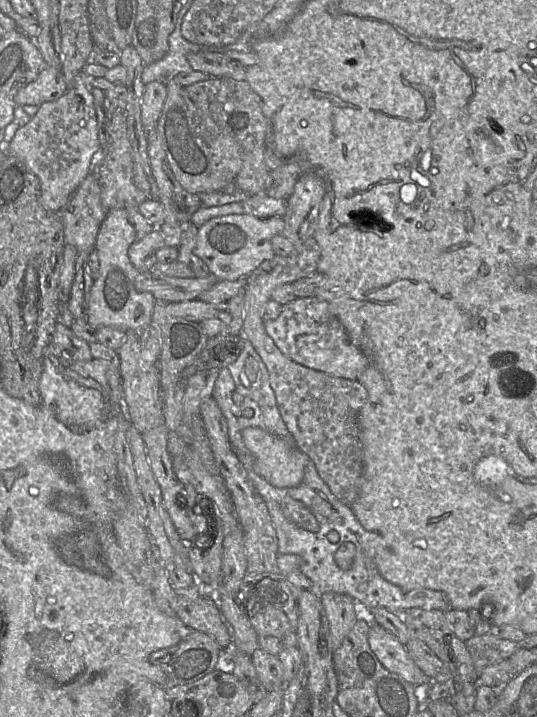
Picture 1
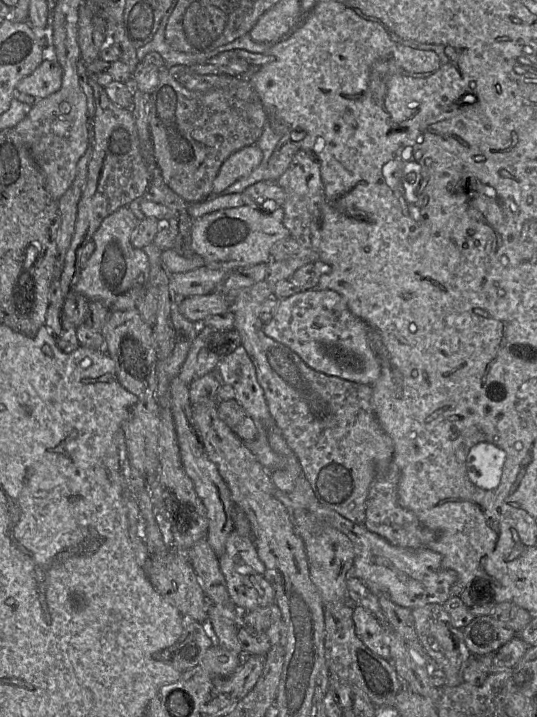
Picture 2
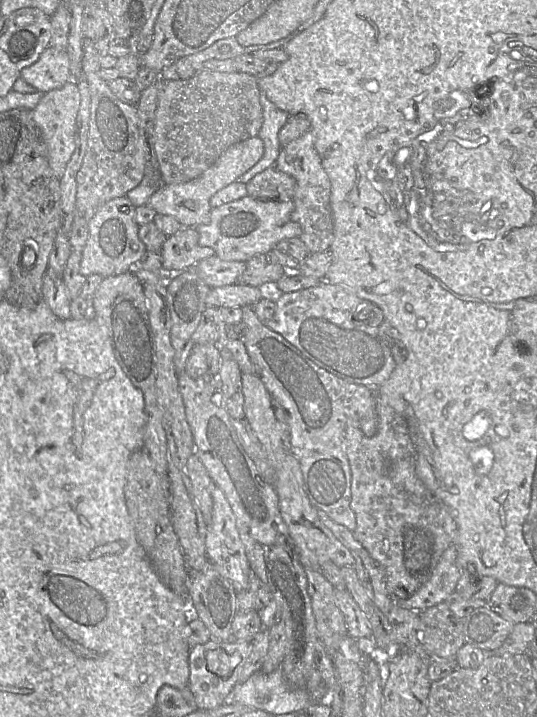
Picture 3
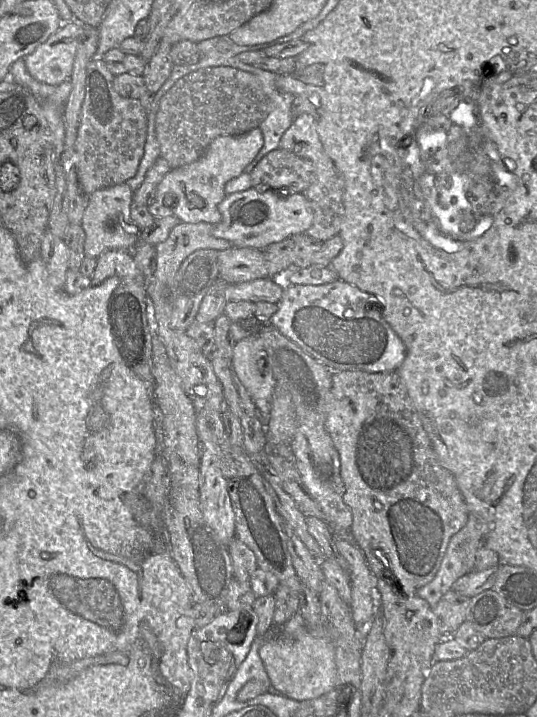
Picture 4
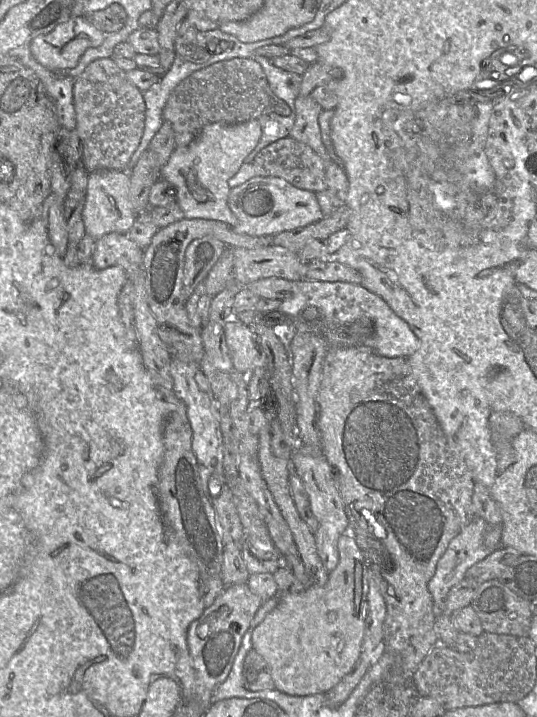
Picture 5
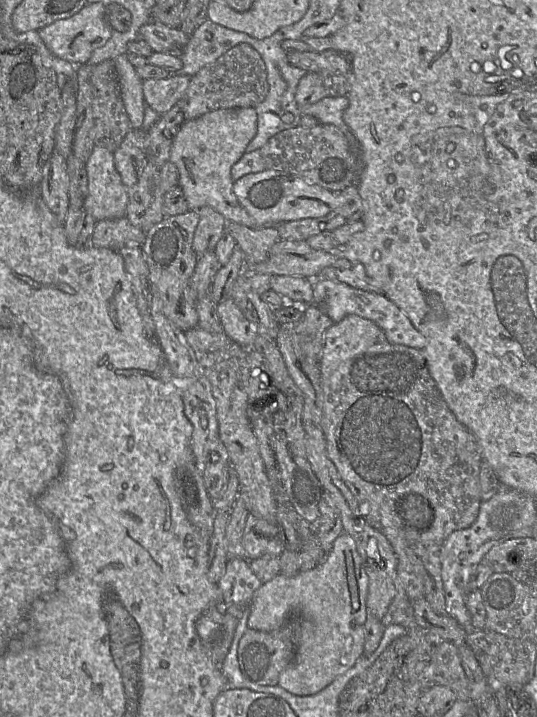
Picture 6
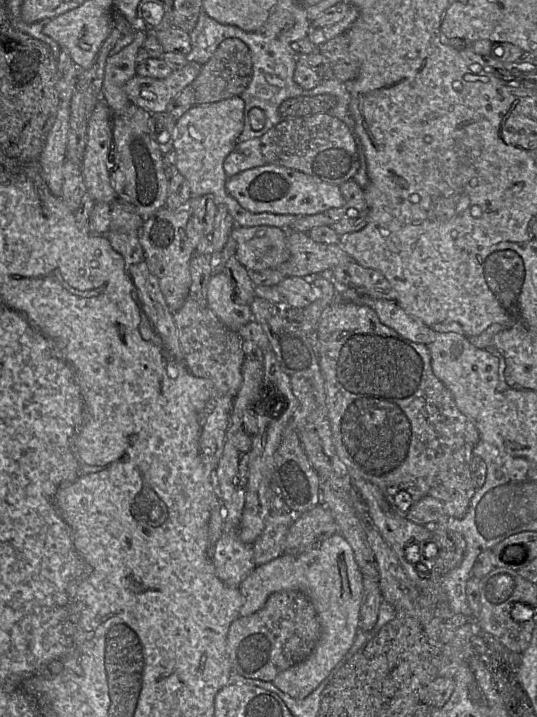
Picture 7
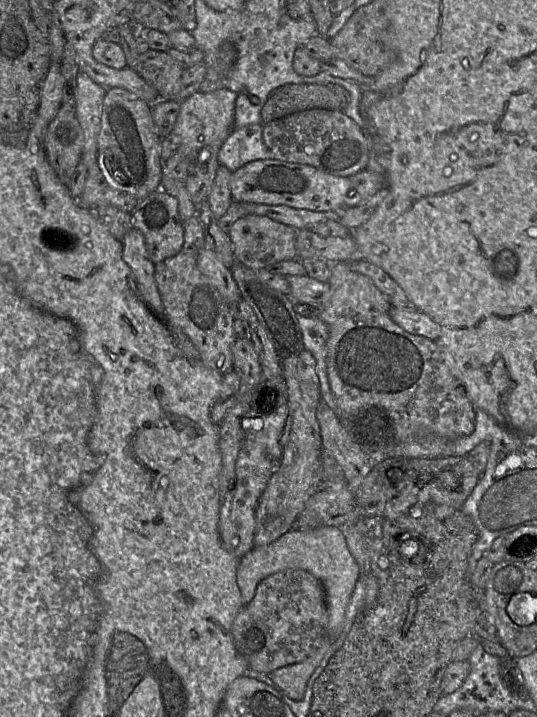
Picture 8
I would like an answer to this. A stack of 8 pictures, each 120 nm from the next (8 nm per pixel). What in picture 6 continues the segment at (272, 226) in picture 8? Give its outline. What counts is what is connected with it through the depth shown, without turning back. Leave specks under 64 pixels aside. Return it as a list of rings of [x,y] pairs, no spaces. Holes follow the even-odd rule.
[[[227,222],[225,230],[240,246],[247,266],[267,260],[270,249],[280,240],[277,227],[249,228],[236,222]]]

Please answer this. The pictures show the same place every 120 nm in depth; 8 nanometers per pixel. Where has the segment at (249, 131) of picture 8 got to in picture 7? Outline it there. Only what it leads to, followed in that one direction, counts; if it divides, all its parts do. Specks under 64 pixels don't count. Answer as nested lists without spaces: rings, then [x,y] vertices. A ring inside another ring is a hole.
[[[261,139],[239,141],[225,158],[223,168],[228,177],[242,171],[268,164],[261,151]]]

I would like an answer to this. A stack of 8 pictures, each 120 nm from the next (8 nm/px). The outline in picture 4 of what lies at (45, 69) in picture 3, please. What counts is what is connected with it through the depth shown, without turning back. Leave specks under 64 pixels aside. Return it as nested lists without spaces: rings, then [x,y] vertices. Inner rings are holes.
[[[75,20],[64,22],[46,42],[24,57],[30,76],[39,83],[53,86],[69,81],[83,33],[83,24]]]

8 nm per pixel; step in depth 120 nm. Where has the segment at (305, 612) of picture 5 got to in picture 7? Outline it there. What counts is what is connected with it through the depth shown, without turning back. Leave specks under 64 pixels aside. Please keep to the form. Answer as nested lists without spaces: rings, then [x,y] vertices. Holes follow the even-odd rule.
[[[340,532],[308,551],[300,554],[283,552],[272,561],[256,566],[238,589],[244,597],[240,616],[249,616],[259,611],[269,596],[279,591],[300,591],[313,604],[321,626],[321,635],[316,646],[303,661],[279,673],[272,682],[294,699],[304,699],[328,677],[350,650],[360,629],[363,574],[352,547]]]

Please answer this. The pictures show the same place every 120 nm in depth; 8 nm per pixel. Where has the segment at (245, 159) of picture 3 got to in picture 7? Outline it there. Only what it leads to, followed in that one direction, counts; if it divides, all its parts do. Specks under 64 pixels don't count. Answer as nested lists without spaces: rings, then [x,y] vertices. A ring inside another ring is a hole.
[[[240,96],[207,104],[195,104],[177,121],[174,132],[173,148],[176,152],[178,171],[187,179],[192,196],[212,195],[216,204],[223,204],[238,226],[272,226],[290,229],[291,225],[302,216],[293,214],[273,214],[269,212],[252,213],[243,208],[227,189],[228,179],[224,171],[225,158],[238,143],[244,127],[245,103]]]

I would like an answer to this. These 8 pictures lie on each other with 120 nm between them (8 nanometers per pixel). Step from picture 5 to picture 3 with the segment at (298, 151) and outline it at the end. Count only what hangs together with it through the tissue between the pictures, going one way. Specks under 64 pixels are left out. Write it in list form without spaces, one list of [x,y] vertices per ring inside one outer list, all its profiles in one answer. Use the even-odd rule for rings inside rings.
[[[276,166],[256,174],[247,184],[248,195],[262,200],[291,200],[295,194],[297,182]]]

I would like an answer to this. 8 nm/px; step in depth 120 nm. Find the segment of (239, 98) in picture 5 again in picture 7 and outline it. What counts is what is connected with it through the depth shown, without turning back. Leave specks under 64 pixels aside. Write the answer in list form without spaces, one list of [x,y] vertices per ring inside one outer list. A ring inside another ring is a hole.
[[[228,38],[220,43],[211,59],[202,66],[201,72],[192,86],[195,104],[214,103],[234,96],[241,96],[249,85],[253,74],[253,64],[248,46],[238,38]]]

